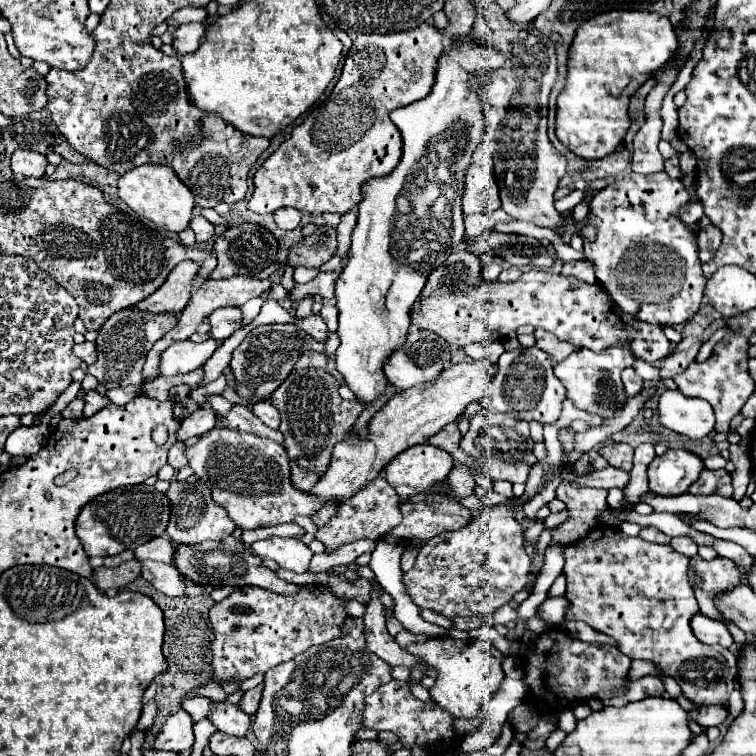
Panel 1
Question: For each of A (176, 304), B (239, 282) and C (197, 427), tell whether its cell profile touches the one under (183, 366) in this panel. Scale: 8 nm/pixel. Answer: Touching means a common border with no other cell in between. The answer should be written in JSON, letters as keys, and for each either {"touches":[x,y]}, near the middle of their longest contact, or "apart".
{"A":"apart","B":{"touches":[165,349]},"C":"apart"}

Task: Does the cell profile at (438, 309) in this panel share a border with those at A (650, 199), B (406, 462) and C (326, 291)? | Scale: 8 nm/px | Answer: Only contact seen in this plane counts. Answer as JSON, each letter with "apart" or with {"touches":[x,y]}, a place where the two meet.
{"A":{"touches":[624,311]},"B":"apart","C":"apart"}

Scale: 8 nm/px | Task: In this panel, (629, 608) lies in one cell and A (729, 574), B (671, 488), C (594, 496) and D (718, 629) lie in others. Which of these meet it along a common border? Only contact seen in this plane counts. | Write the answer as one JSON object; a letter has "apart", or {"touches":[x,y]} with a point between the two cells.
{"A":{"touches":[688,572]},"B":"apart","C":{"touches":[582,537]},"D":{"touches":[694,634]}}

